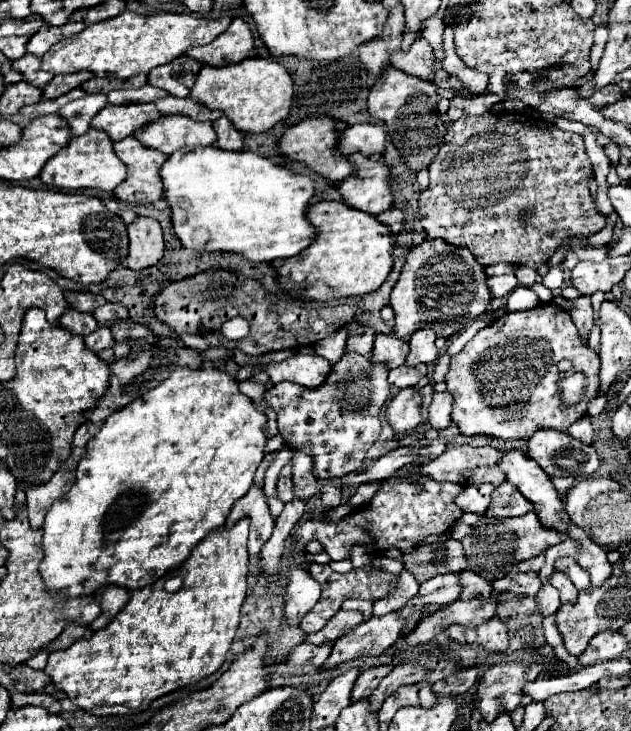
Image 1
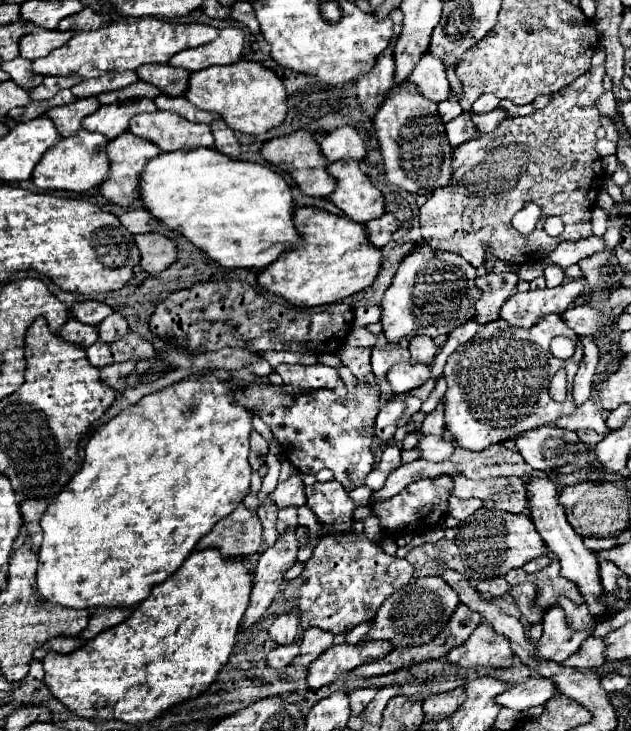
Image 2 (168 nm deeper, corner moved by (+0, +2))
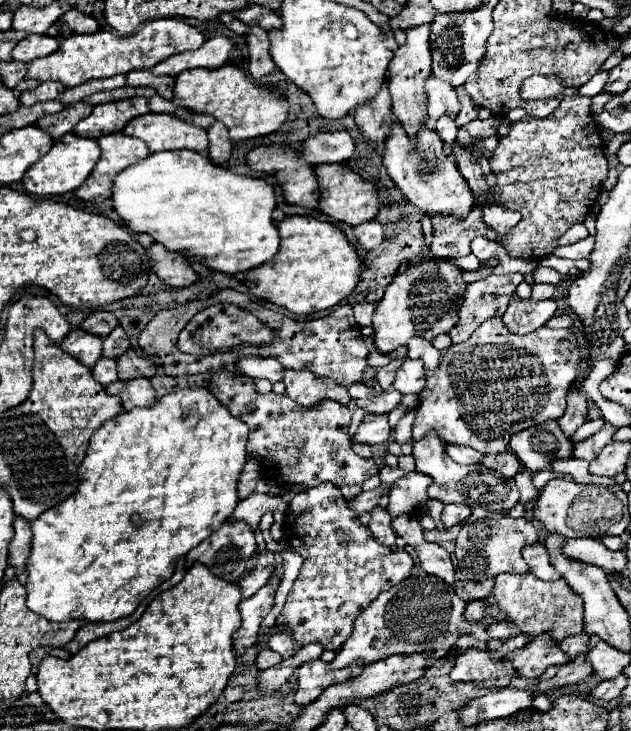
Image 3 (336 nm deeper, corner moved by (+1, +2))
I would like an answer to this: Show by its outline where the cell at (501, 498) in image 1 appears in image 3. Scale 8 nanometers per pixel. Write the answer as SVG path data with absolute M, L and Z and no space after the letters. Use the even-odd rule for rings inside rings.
M426 432L426 436L418 442L414 442L414 458L416 458L416 470L422 474L428 474L434 482L428 488L428 496L434 500L440 500L444 504L468 504L468 506L482 506L482 504L492 504L500 502L506 506L506 510L514 508L518 504L518 488L514 484L514 478L504 478L498 472L492 472L480 464L472 466L460 466L454 460L448 458L444 452L442 440L436 436L436 432Z

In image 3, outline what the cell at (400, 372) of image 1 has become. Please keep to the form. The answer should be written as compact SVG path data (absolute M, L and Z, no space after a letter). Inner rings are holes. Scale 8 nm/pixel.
M406 360L394 376L392 388L402 394L420 394L426 386L426 374L422 360Z

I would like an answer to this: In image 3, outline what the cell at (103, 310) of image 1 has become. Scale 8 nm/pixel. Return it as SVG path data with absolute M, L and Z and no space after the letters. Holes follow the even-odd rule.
M118 324L108 336L102 338L104 342L104 356L106 358L118 358L126 348L130 348L130 340L128 340L128 334L126 330Z

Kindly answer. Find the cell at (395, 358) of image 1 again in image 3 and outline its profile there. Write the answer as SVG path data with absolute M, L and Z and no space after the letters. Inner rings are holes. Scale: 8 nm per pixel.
M392 358L386 366L382 368L376 368L376 382L388 390L392 386L392 378L394 378L394 372L396 368L400 368L400 364L404 364L404 358Z

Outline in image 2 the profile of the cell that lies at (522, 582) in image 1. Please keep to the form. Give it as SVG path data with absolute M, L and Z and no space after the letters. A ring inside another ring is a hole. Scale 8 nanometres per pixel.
M491 578L491 580L481 580L475 586L481 594L495 598L495 596L505 596L509 592L509 584L505 582L505 578Z

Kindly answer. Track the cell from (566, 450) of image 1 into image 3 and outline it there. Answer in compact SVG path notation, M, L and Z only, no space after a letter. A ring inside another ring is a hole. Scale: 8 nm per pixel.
M552 420L514 434L510 438L510 448L530 472L538 472L550 470L554 460L570 458L574 444L564 436L558 422Z

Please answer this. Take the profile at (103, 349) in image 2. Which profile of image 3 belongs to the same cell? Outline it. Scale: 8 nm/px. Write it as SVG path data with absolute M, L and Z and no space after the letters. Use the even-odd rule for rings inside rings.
M102 356L102 358L94 364L92 374L94 374L94 378L96 378L102 386L106 386L106 384L110 384L110 382L114 382L114 380L118 378L118 376L116 376L116 362L114 362L112 358Z

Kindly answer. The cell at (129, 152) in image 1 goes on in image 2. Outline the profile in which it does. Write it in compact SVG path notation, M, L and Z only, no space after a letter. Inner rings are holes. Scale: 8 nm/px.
M123 132L121 136L117 136L115 140L111 140L107 144L107 156L109 156L109 162L111 162L111 168L109 168L109 176L105 176L105 180L101 182L99 186L99 194L103 194L109 202L113 204L119 204L119 206L135 206L139 202L139 174L141 170L145 168L145 164L155 158L161 150L149 142L149 140L141 140L137 136L133 136L131 132Z

